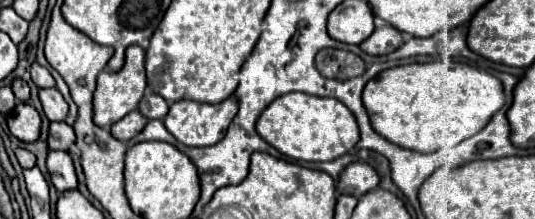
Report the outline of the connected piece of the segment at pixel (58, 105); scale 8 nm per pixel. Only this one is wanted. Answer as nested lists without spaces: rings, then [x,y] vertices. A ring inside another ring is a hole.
[[[39,87],[39,101],[41,101],[43,113],[47,115],[49,121],[65,121],[69,107],[67,107],[63,95],[59,93],[59,89],[55,89],[55,87],[41,89]]]

